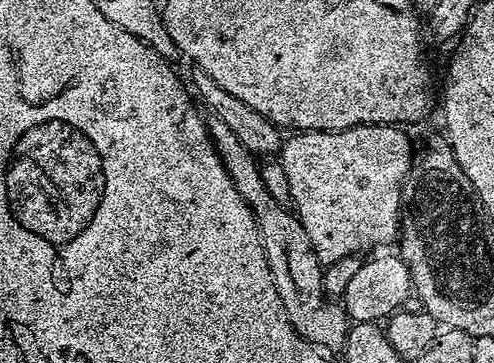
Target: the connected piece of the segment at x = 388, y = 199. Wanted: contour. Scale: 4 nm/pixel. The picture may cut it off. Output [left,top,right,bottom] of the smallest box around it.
[280,124,416,265]

